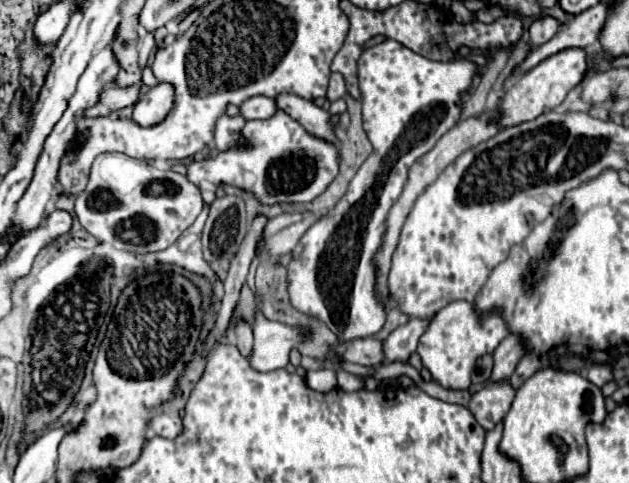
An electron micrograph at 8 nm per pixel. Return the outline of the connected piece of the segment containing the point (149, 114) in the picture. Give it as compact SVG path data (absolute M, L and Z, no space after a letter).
M159 82L157 86L149 88L149 92L137 100L133 120L143 126L159 124L159 120L163 120L163 116L167 116L167 112L173 108L173 92L175 88L169 82Z

